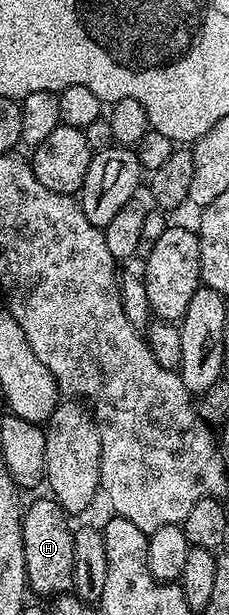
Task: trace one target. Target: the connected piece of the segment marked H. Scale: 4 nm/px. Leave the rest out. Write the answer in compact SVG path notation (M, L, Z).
M44 495L39 497L31 506L26 506L25 512L22 514L23 519L23 550L25 551L25 567L27 568L27 584L30 592L33 594L40 593L48 599L54 598L56 595L67 595L74 590L73 583L73 525L70 525L69 514L66 509L59 506L58 501L50 496Z

